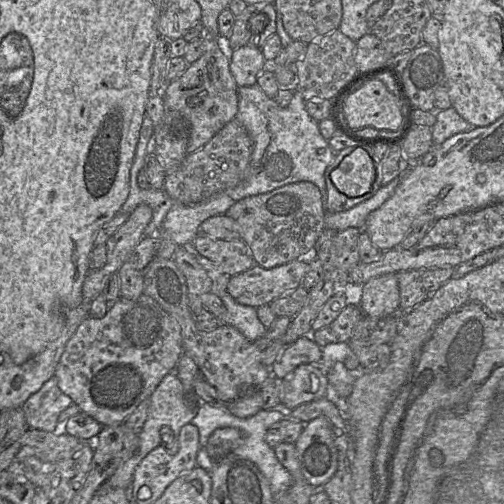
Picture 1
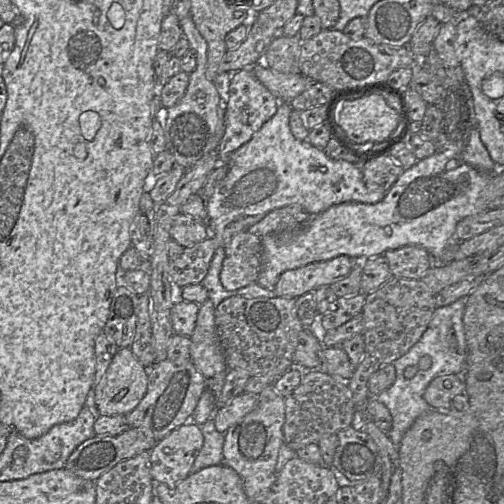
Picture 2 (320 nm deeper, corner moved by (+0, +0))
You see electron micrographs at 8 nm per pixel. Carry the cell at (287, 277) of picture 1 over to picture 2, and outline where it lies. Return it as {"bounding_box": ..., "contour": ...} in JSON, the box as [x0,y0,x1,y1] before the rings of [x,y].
{"bounding_box":[273,255,354,299],"contour":[[[339,255],[329,260],[309,263],[286,270],[278,278],[273,291],[278,297],[296,299],[321,286],[331,285],[345,278],[354,265],[354,259]]]}

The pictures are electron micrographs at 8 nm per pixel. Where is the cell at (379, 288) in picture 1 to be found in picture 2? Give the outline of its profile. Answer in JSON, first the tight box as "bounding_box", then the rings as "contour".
{"bounding_box":[257,150,492,290],"contour":[[[438,150],[432,156],[419,160],[412,167],[404,170],[378,203],[347,202],[333,205],[320,214],[312,216],[298,229],[262,236],[261,270],[257,283],[267,290],[273,290],[279,276],[286,270],[329,260],[339,255],[349,256],[355,261],[364,261],[404,246],[421,247],[434,261],[454,241],[456,226],[461,220],[488,210],[485,192],[491,176],[492,174],[481,172],[468,165],[454,153]]]}

